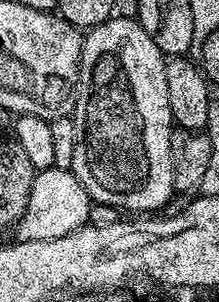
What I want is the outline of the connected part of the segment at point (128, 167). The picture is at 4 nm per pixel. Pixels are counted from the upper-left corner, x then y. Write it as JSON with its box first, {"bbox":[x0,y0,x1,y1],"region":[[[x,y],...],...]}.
{"bbox":[71,17,174,213],"region":[[[113,17],[102,25],[91,28],[83,36],[80,65],[85,72],[92,71],[88,100],[83,100],[84,120],[79,120],[80,140],[74,149],[71,170],[82,181],[93,204],[117,207],[132,213],[156,213],[174,198],[172,189],[172,162],[170,137],[174,130],[170,113],[170,96],[166,93],[166,56],[154,45],[150,33],[142,29],[135,18]]]}

